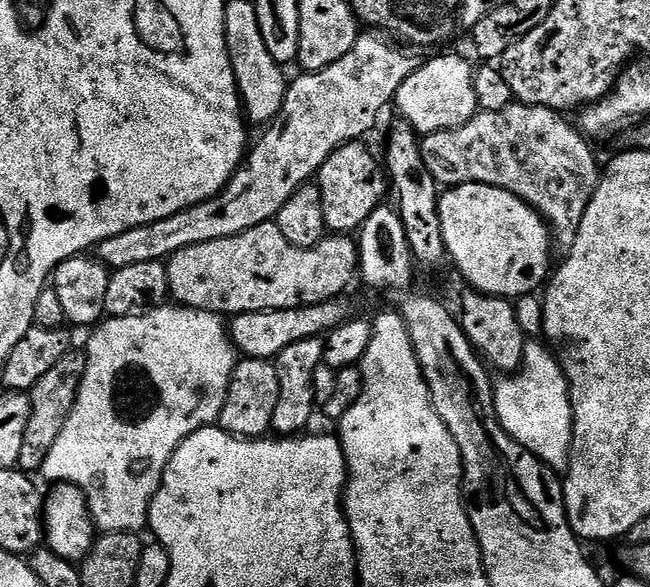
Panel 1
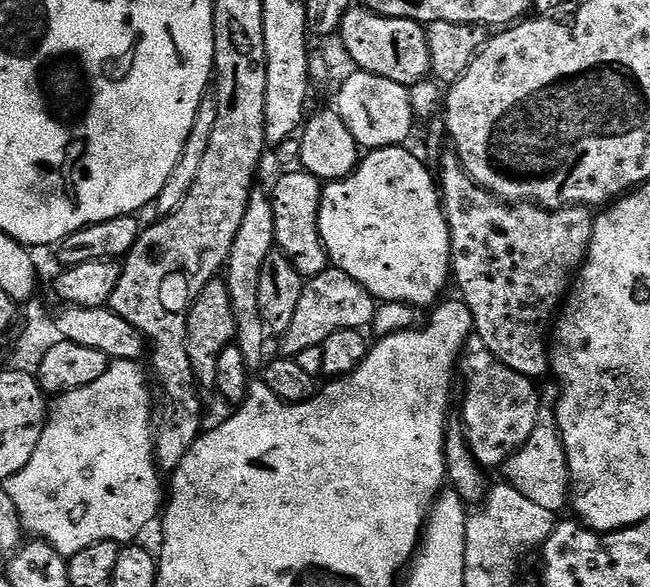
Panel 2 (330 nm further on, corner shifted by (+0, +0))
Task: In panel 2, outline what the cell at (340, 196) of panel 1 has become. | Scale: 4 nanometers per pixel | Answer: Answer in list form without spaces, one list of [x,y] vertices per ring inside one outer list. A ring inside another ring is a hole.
[[[303,170],[288,172],[276,180],[276,185],[270,188],[270,199],[274,210],[274,234],[276,235],[276,248],[285,252],[294,262],[294,270],[305,278],[311,278],[322,274],[330,267],[328,251],[324,249],[324,243],[320,237],[320,193],[322,181],[317,176],[312,176]]]

